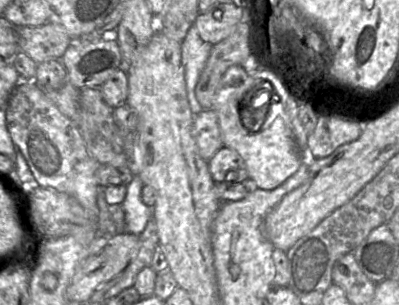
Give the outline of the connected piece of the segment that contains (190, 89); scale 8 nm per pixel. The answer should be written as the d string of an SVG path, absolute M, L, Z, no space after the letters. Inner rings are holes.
M191 26L181 43L182 64L189 107L194 115L203 108L195 96L195 87L209 58L213 45L205 42L199 35L196 26Z

